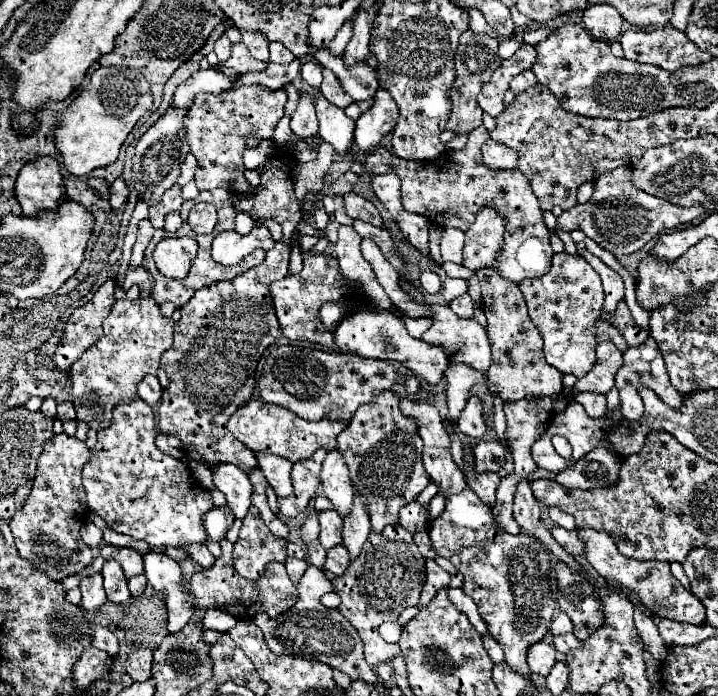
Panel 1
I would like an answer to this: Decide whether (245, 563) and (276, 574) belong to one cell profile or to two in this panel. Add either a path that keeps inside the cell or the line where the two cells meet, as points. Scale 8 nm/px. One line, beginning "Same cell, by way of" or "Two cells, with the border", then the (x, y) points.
Two cells, with the border (234, 543), (233, 566), (247, 580), (258, 580), (270, 563), (284, 562)

